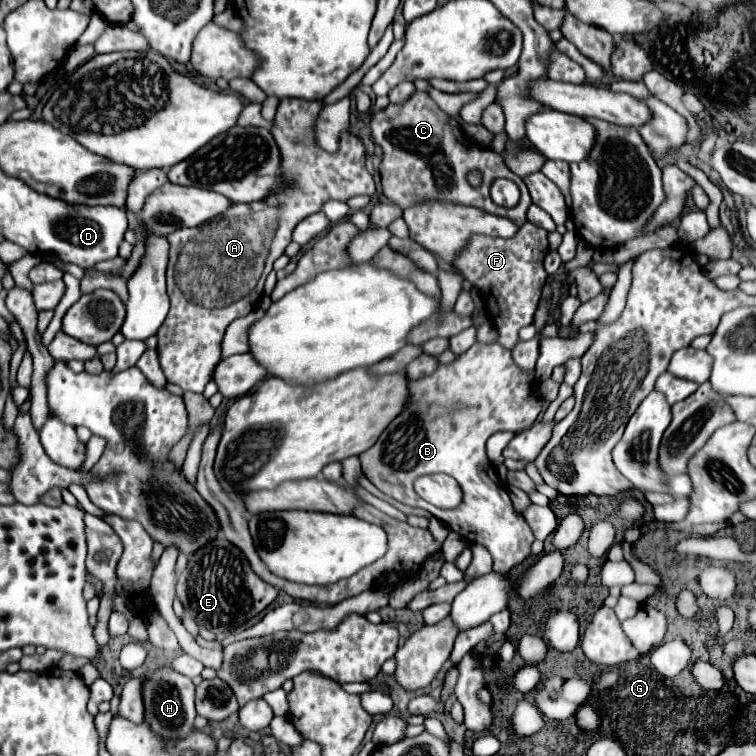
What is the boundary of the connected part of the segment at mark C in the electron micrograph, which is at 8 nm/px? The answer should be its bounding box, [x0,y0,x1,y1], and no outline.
[369,90,531,226]

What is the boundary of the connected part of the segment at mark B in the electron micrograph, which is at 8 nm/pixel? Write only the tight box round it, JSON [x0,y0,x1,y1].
[359,342,541,574]

